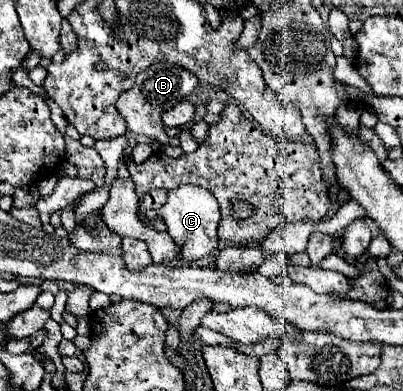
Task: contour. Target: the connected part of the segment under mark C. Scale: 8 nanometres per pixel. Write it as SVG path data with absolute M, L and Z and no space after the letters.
M179 186L175 190L169 190L167 202L159 208L159 214L163 216L167 224L169 236L179 244L179 258L185 262L195 262L217 250L219 236L217 236L217 226L221 220L221 210L219 202L207 188L199 186Z

